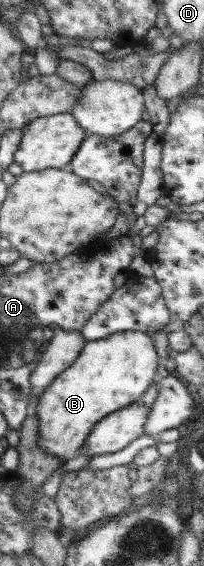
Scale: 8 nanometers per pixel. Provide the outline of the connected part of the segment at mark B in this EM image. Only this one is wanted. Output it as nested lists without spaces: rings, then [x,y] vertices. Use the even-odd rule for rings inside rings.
[[[124,331],[124,332],[114,332],[102,339],[85,341],[82,346],[82,350],[80,350],[80,354],[62,373],[59,373],[40,393],[37,397],[37,402],[33,407],[31,413],[37,417],[37,446],[41,447],[43,451],[49,453],[54,457],[59,457],[59,459],[68,459],[68,455],[72,453],[72,451],[79,451],[85,442],[86,437],[88,437],[89,431],[92,429],[92,426],[100,421],[105,415],[108,413],[112,413],[112,411],[116,411],[117,409],[122,409],[127,405],[133,404],[136,401],[139,401],[144,391],[148,385],[150,385],[153,380],[157,379],[157,375],[155,373],[156,366],[158,363],[161,363],[161,360],[156,356],[156,350],[154,350],[153,346],[153,338],[149,338],[144,332],[138,331]]]

